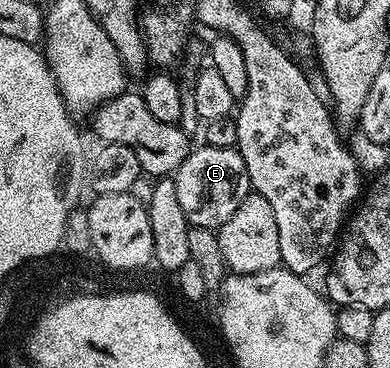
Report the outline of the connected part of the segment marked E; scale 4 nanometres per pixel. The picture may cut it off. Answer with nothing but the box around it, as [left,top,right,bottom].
[174,144,252,231]

